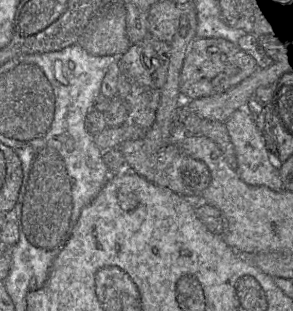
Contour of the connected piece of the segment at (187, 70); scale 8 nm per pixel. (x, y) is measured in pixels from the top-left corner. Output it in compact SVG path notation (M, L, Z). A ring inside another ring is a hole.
M196 38L187 51L180 75L180 89L184 99L210 97L224 93L251 76L260 66L256 59L236 42L224 38Z

